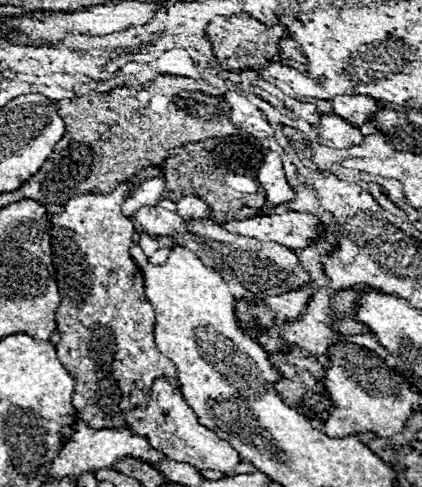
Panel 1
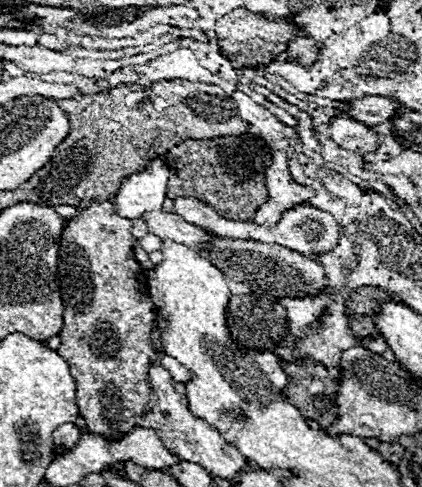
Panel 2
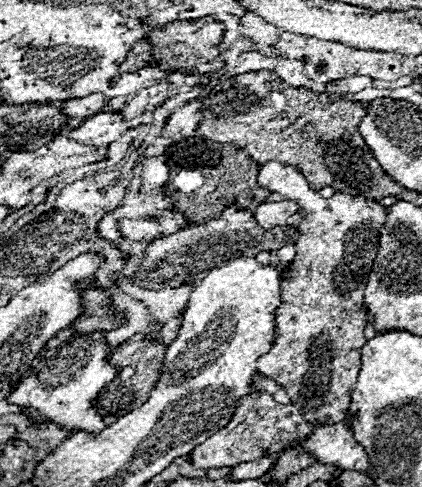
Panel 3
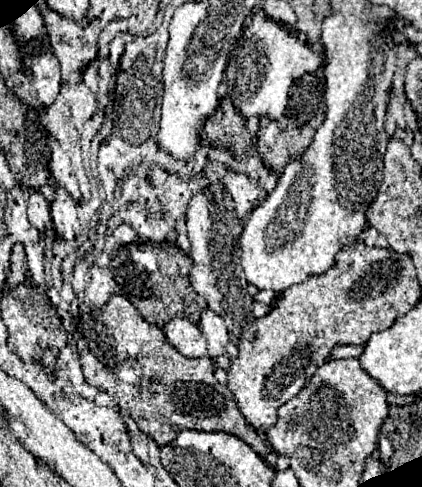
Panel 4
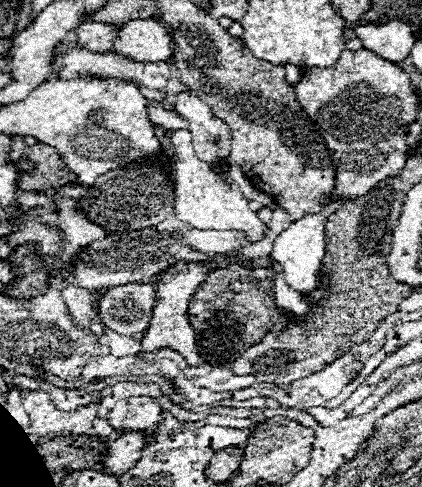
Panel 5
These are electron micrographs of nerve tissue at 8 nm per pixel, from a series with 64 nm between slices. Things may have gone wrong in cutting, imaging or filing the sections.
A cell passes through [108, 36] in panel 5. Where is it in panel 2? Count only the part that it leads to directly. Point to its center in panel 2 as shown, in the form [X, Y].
[192, 477]

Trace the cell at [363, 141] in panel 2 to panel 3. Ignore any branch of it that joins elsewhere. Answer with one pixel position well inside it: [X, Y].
[103, 129]

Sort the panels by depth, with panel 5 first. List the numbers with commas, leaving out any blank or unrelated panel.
5, 2, 1, 3, 4

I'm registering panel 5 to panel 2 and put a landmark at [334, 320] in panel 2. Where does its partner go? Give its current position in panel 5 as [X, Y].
[66, 242]

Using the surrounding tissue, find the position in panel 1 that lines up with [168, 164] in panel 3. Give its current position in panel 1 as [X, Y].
[253, 164]

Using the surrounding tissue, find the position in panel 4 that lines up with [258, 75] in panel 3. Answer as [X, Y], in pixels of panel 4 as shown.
[83, 363]

